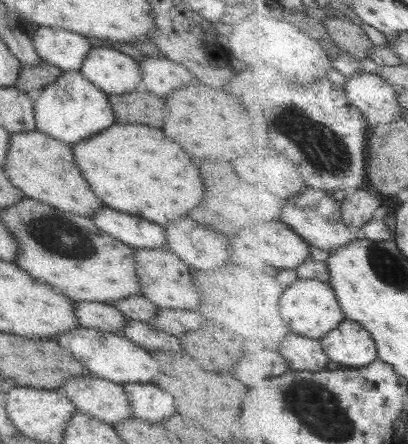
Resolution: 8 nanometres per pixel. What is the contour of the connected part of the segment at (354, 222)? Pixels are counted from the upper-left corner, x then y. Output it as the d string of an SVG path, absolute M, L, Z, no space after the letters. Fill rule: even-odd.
M355 190L347 192L341 207L345 223L359 231L372 219L381 214L382 201L374 190Z

